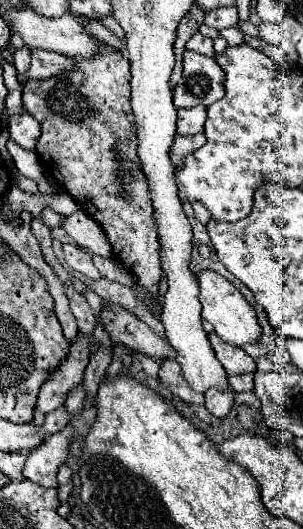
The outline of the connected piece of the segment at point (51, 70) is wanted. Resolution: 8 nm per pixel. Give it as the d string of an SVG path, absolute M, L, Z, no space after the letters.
M31 48L31 68L27 74L19 76L21 82L29 80L29 78L45 78L45 76L53 76L59 74L61 70L69 68L73 64L73 58L61 56L57 52L49 52L49 50L41 50L41 48Z

